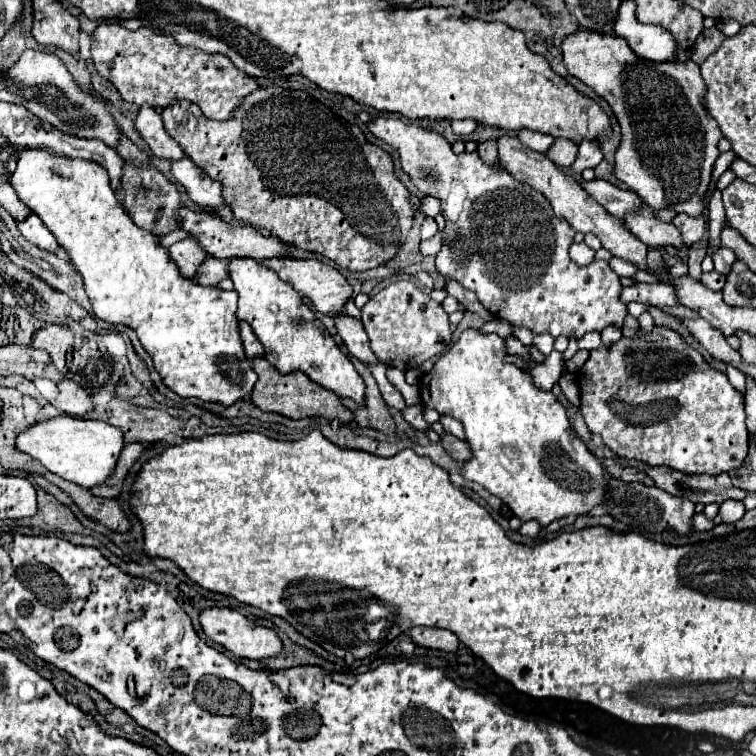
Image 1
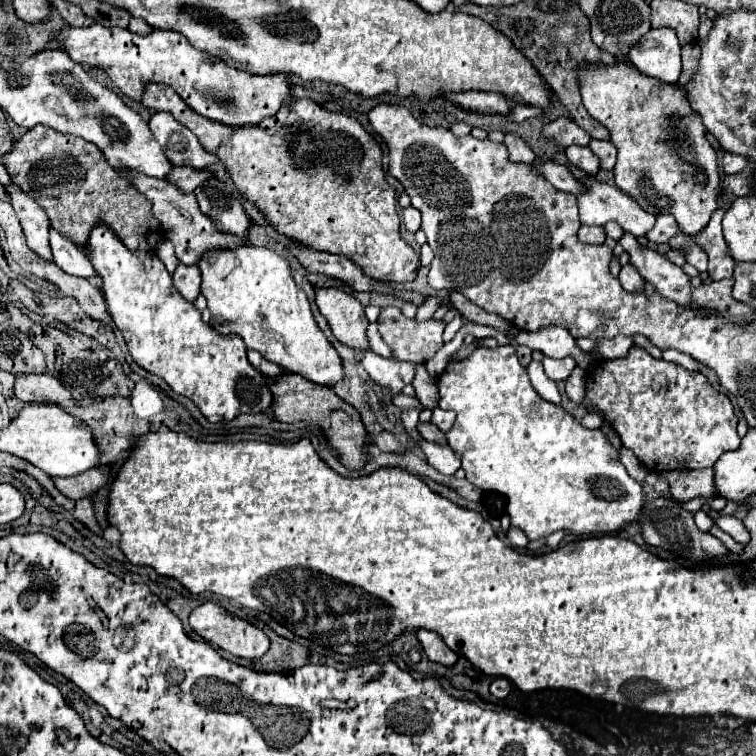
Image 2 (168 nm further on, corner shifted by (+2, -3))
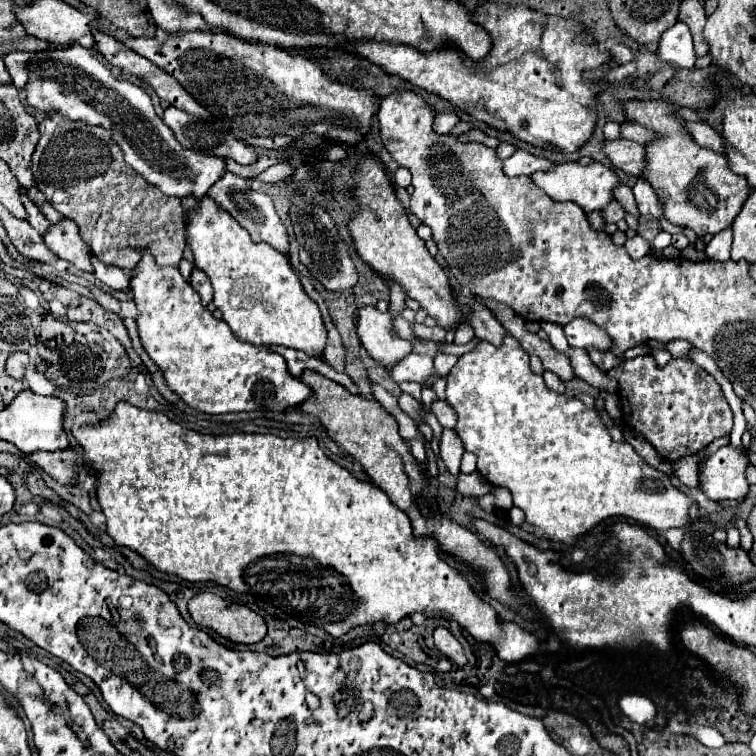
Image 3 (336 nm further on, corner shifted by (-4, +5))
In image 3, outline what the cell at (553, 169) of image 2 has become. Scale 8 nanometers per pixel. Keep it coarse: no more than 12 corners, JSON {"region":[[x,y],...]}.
{"region":[[528,151],[502,161],[508,177],[546,171],[550,161]]}

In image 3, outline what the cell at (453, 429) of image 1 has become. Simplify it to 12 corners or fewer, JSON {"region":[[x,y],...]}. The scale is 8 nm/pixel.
{"region":[[434,401],[430,411],[444,429],[454,429],[458,415],[448,401]]}

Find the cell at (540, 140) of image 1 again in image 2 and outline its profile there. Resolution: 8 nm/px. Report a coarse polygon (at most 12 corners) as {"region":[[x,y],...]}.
{"region":[[570,117],[542,129],[556,147],[588,145],[590,135]]}

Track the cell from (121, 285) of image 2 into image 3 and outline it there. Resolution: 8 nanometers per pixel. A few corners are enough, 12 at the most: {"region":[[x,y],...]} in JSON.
{"region":[[148,251],[130,285],[166,385],[210,415],[298,409],[282,355],[236,339]]}

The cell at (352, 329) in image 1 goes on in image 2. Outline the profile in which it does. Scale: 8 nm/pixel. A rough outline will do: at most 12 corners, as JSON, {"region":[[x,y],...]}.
{"region":[[360,353],[372,381],[394,395],[414,381],[416,365]]}

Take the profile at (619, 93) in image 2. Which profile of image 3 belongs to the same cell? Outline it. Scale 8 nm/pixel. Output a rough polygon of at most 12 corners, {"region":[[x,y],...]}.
{"region":[[668,101],[622,105],[654,129],[644,179],[666,219],[720,233],[750,185],[696,147]]}

